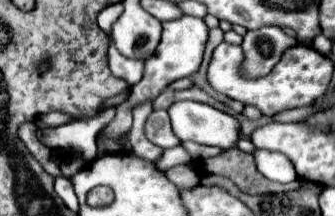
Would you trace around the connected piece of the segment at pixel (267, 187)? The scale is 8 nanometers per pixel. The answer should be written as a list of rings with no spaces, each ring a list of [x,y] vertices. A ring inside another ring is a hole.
[[[231,147],[227,151],[223,151],[219,157],[211,157],[205,159],[205,171],[207,173],[217,173],[217,175],[225,175],[229,177],[241,191],[245,193],[281,193],[281,191],[289,191],[297,187],[295,183],[289,185],[281,185],[281,183],[271,183],[269,179],[265,179],[253,161],[251,153],[243,153],[237,147]]]

